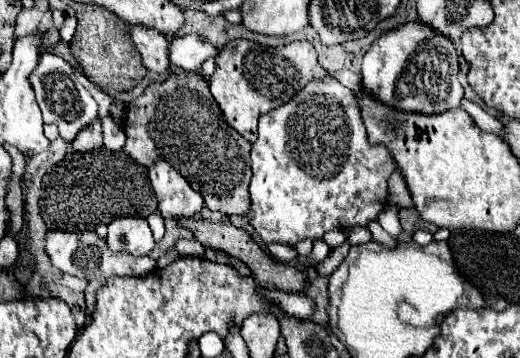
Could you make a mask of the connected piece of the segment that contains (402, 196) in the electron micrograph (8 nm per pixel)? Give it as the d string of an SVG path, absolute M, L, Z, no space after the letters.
M396 169L390 179L388 179L388 203L398 207L398 209L404 209L404 207L412 207L412 199L410 199L410 193L406 189L406 183L402 179L402 173Z

